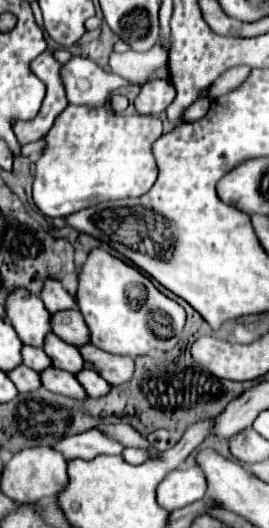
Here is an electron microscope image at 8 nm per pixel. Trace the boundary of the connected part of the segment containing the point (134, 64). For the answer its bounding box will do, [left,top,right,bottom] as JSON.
[110,42,168,84]

